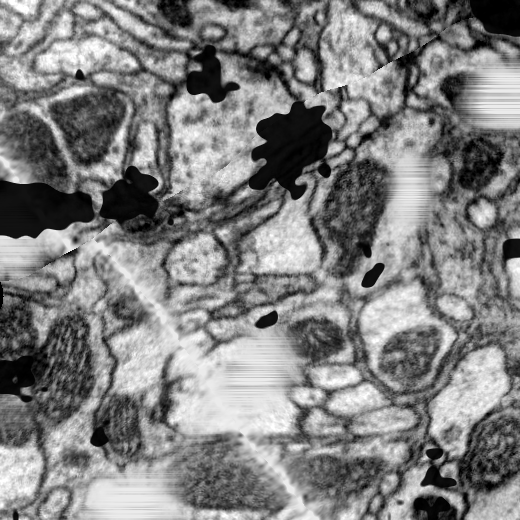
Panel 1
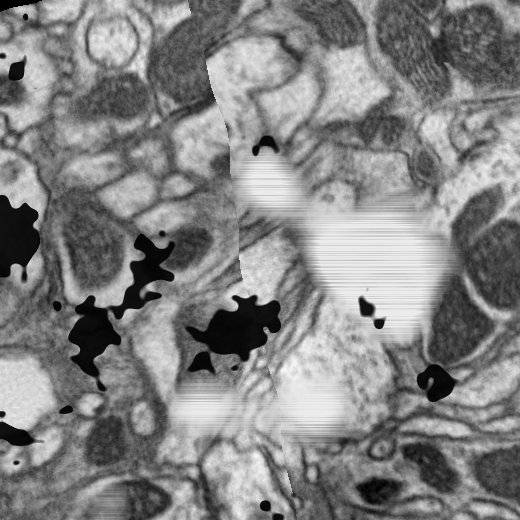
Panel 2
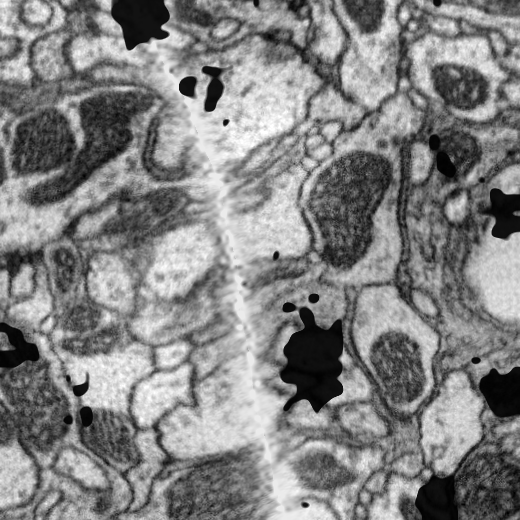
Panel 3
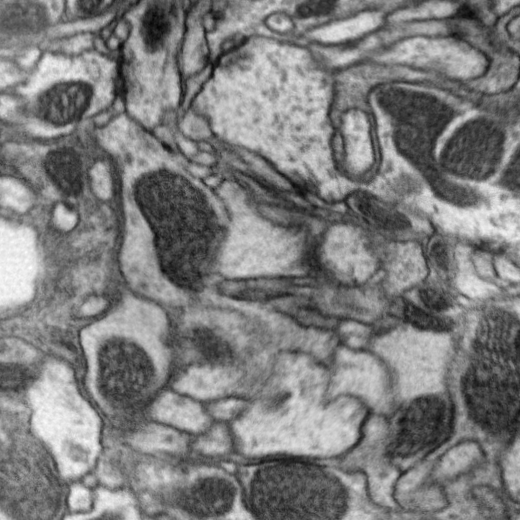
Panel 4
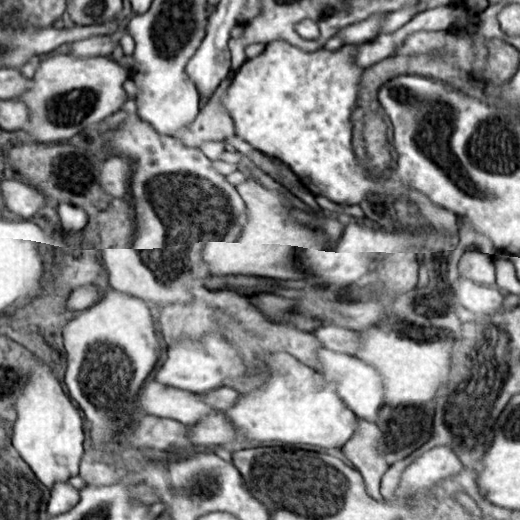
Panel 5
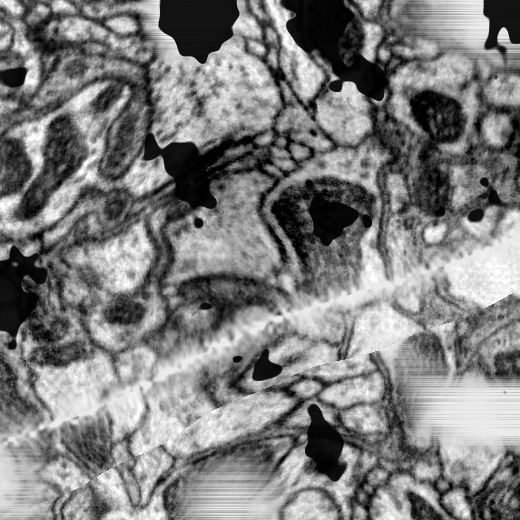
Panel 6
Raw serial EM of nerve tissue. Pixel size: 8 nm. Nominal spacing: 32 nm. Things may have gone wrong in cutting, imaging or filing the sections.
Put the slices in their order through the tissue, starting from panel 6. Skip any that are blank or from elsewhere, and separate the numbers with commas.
6, 5, 3, 4, 2, 1

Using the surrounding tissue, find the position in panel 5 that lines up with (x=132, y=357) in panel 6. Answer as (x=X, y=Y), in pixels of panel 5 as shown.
(x=345, y=335)

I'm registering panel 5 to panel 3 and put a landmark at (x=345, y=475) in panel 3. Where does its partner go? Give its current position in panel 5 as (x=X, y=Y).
(x=175, y=489)

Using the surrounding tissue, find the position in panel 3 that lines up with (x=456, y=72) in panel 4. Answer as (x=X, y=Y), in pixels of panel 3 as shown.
(x=90, y=65)

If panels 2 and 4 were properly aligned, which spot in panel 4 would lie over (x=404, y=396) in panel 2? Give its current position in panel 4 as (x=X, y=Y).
(x=327, y=64)

